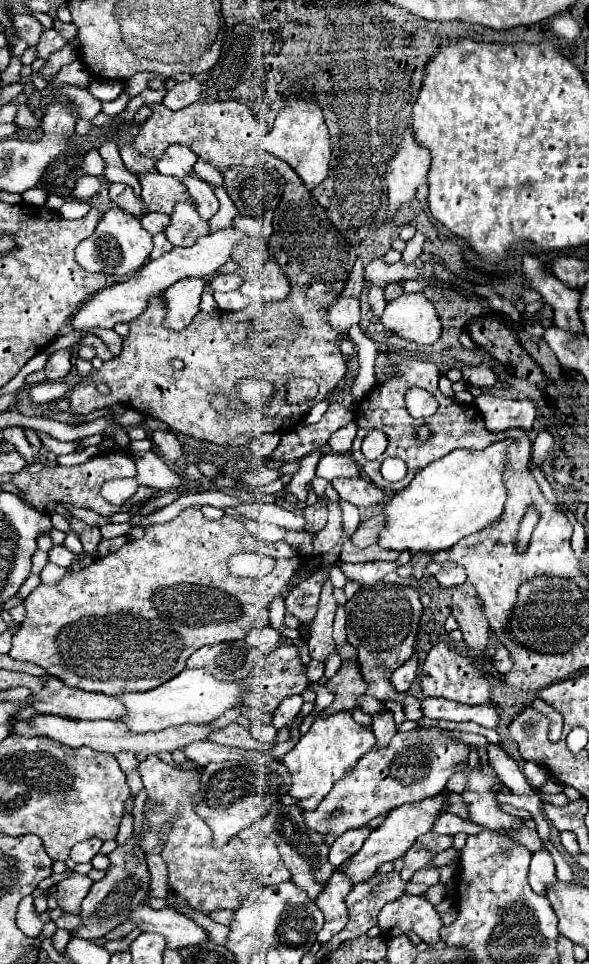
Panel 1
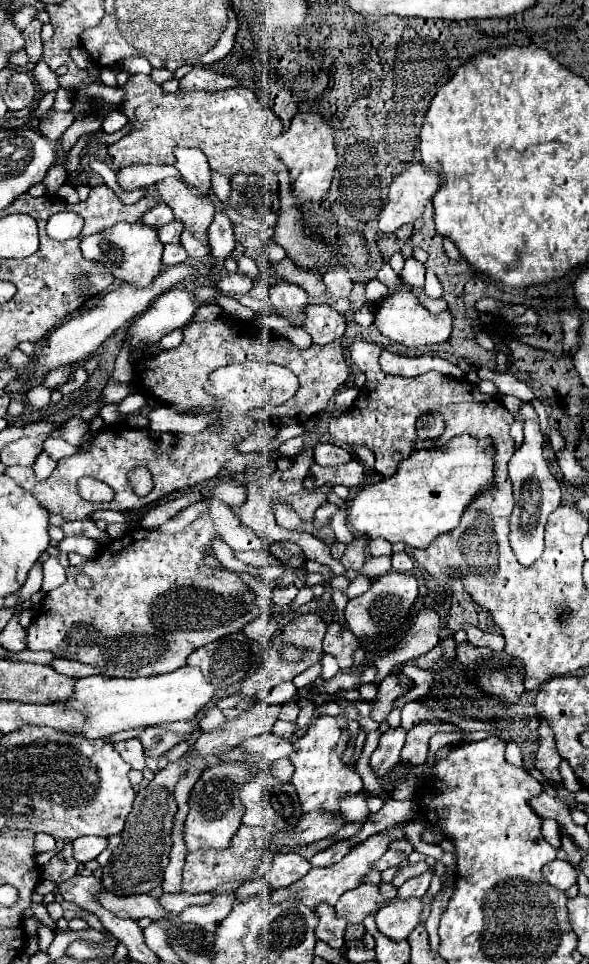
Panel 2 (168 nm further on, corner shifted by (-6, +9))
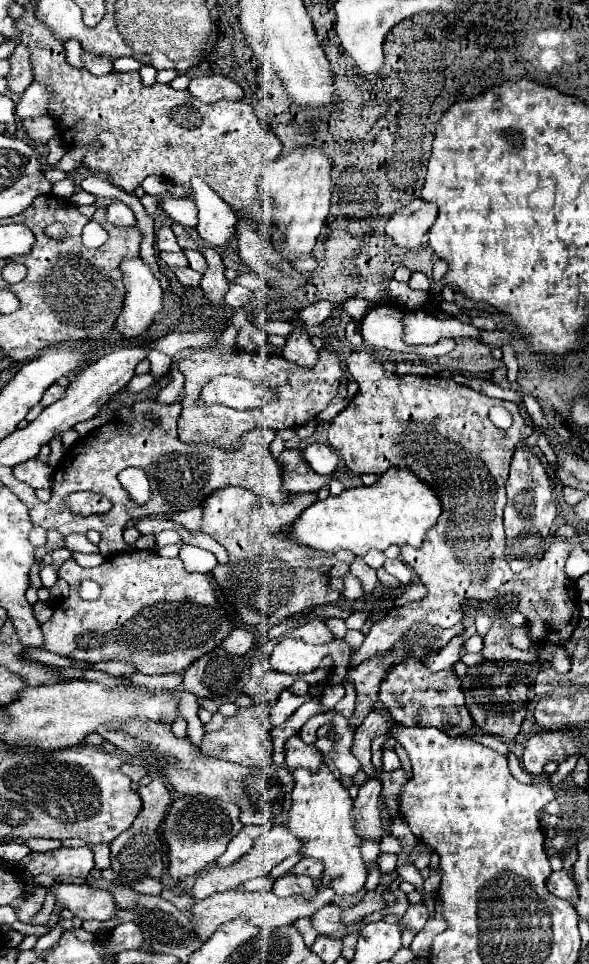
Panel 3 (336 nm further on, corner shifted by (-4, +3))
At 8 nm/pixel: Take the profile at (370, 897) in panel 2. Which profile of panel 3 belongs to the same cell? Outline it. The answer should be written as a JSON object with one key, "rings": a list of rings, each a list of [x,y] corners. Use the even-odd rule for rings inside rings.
{"rings":[[[327,904],[325,908],[317,910],[311,916],[311,926],[317,930],[317,934],[333,934],[337,930],[343,930],[347,926],[343,926],[339,922],[339,914],[341,914],[341,908],[337,908],[333,904]]]}

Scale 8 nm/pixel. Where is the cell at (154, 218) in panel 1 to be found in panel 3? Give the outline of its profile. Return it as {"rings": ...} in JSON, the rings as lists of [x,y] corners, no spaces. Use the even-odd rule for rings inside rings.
{"rings":[[[159,252],[159,258],[173,270],[173,268],[187,268],[187,260],[183,252],[171,254],[171,252]]]}

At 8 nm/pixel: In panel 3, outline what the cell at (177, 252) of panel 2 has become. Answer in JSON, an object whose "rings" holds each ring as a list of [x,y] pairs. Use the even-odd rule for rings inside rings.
{"rings":[[[191,268],[177,270],[177,272],[175,272],[175,276],[177,276],[177,280],[179,280],[185,288],[199,288],[199,284],[201,284],[201,274],[193,272]]]}

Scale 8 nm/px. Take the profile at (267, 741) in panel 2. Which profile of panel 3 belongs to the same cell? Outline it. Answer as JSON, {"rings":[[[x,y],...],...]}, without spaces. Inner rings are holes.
{"rings":[[[293,736],[285,744],[285,764],[293,770],[301,766],[311,772],[317,772],[317,768],[323,764],[323,754],[315,746],[305,744],[299,736]]]}

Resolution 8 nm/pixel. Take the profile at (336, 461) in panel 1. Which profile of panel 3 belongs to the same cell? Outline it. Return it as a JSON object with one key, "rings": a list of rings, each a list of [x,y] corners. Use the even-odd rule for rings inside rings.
{"rings":[[[309,444],[303,450],[303,458],[317,474],[333,474],[337,468],[337,454],[327,444]]]}

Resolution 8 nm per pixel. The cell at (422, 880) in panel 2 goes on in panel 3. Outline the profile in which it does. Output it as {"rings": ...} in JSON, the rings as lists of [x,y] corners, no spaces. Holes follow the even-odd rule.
{"rings":[[[415,904],[415,906],[409,906],[407,914],[399,920],[399,926],[401,926],[401,930],[407,928],[407,930],[411,930],[413,934],[419,934],[419,932],[423,930],[423,926],[425,926],[427,920],[429,920],[427,908],[425,908],[423,904]]]}

